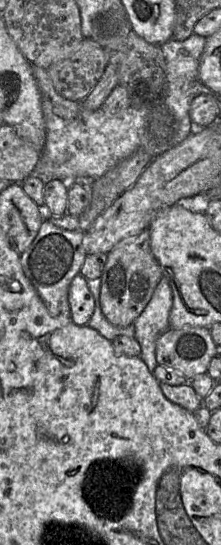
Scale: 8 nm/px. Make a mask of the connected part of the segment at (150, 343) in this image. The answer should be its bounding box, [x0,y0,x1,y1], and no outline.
[123,277,173,373]

